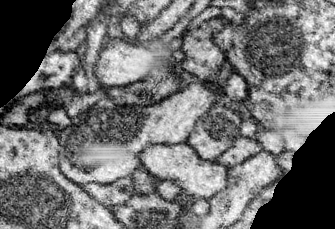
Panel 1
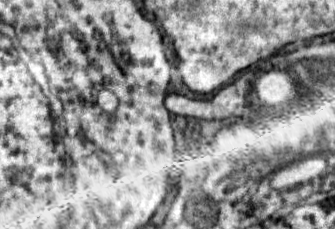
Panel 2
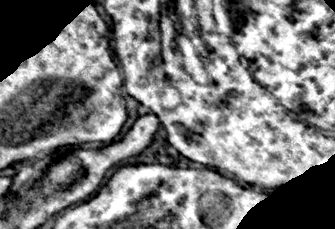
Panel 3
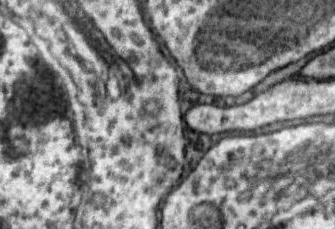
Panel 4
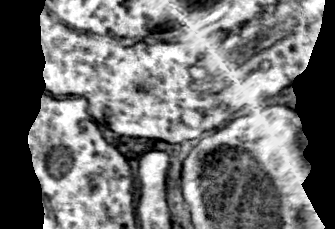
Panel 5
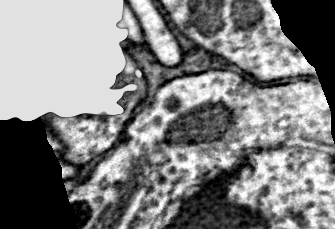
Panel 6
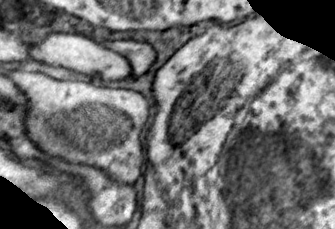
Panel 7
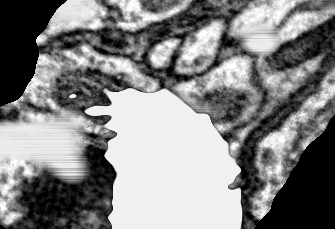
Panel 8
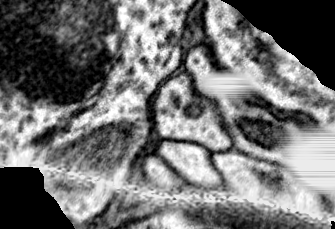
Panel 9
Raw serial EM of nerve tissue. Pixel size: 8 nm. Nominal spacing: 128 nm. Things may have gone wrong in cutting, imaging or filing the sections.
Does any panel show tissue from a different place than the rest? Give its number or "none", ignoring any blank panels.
1

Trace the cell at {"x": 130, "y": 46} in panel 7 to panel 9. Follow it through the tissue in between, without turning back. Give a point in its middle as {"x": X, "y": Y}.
{"x": 154, "y": 170}

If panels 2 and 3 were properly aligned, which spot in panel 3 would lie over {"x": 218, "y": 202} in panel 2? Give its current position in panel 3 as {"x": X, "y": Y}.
{"x": 198, "y": 211}

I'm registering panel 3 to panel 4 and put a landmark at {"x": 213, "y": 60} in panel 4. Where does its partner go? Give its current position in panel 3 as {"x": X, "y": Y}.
{"x": 96, "y": 106}

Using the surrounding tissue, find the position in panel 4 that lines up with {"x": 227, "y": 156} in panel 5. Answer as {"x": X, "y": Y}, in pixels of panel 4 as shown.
{"x": 198, "y": 56}

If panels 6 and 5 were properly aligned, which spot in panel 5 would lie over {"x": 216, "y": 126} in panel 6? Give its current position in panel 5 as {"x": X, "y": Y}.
{"x": 134, "y": 87}

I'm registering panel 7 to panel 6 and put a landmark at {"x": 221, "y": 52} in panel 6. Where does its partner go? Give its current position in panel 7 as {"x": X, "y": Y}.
{"x": 179, "y": 33}

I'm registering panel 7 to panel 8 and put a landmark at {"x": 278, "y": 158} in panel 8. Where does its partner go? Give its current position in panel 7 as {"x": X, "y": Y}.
{"x": 78, "y": 195}

